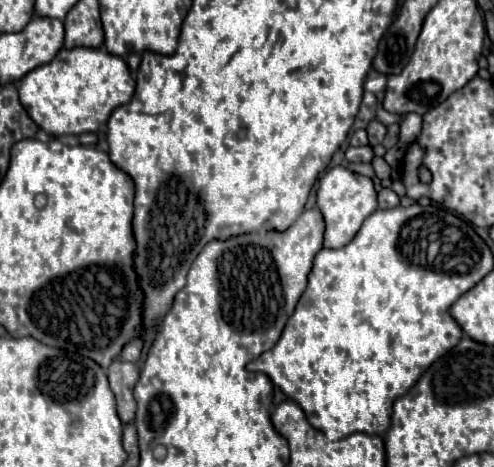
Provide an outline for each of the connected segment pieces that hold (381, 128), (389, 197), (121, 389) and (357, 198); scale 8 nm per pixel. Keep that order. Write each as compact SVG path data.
M371 121L367 127L367 133L369 133L369 145L381 145L387 133L387 127L381 121Z
M381 189L379 193L379 209L391 209L399 205L399 197L393 189Z
M115 359L107 371L111 391L117 399L117 411L123 423L131 423L135 419L135 399L133 399L133 387L139 379L139 369L135 363L127 363L121 359Z
M333 167L323 173L319 179L317 191L317 207L325 217L325 247L343 247L347 245L355 233L359 231L361 223L377 209L377 191L369 177L349 171L347 167Z

